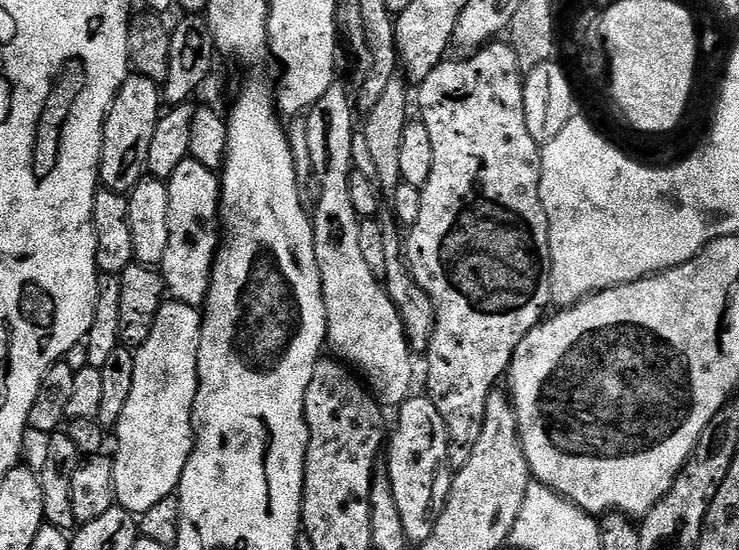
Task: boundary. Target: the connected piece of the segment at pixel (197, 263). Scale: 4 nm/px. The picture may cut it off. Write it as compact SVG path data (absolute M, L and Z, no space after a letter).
M187 159L174 170L168 179L170 194L170 242L158 271L164 278L167 295L173 300L182 302L191 308L200 308L208 299L208 286L212 283L212 264L216 261L216 253L222 244L222 225L220 219L220 182L221 177L213 169L202 166L202 162Z

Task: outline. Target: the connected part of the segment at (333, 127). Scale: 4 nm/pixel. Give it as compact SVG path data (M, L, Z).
M332 84L330 90L326 90L326 94L322 94L322 98L318 98L316 105L306 113L308 160L312 163L312 172L316 175L317 182L320 183L316 213L313 211L310 219L314 230L314 250L318 258L322 294L326 302L327 343L345 365L351 366L363 377L372 395L385 409L396 410L414 392L414 353L408 346L404 324L388 297L387 287L373 274L370 266L366 266L366 261L362 259L362 250L358 246L360 220L354 210L354 202L350 202L348 189L348 177L353 171L354 100L342 84Z

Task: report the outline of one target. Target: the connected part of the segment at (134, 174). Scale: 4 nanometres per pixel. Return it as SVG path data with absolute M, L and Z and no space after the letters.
M139 74L129 75L124 85L118 90L112 108L104 123L104 145L100 151L99 183L111 192L131 192L139 180L145 179L148 163L146 154L150 154L150 142L154 138L154 126L158 126L162 115L162 88L157 81Z

